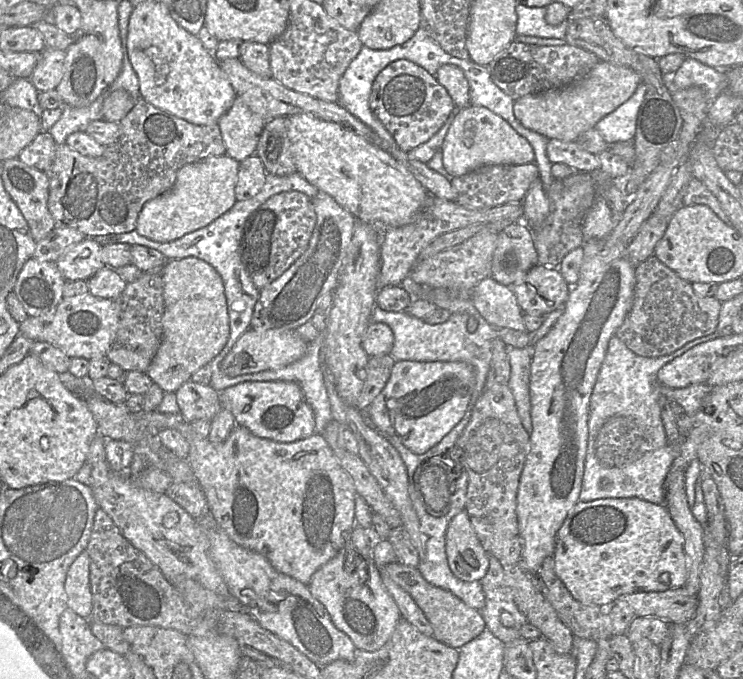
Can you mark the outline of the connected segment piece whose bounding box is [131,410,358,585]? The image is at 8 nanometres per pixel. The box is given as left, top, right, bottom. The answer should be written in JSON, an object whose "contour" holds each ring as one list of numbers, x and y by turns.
{"contour":[[140,411,131,413,131,417,139,424,153,425,157,429,162,430,171,428,178,430,189,442,190,451,187,460,205,494,210,514,215,519,217,525,238,545,263,555,269,563,278,572,290,576,301,583,308,585,313,574,331,560,338,551,345,545,354,526,355,520,355,501,358,496,354,486,354,482,350,475,341,466,332,449,321,434,314,433,308,438,294,442,276,442,270,439,260,438,251,433,247,428,237,425,230,435,223,442,212,442,209,438,204,438,195,432,190,422,188,422,179,412,176,414,161,413,158,411]]}

